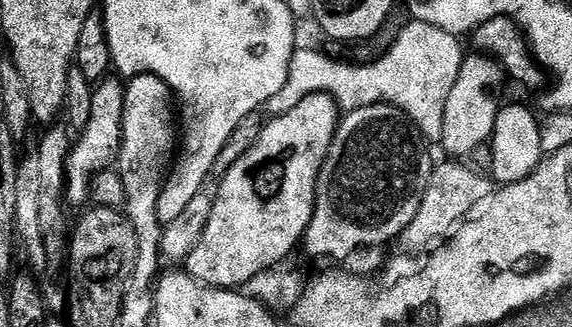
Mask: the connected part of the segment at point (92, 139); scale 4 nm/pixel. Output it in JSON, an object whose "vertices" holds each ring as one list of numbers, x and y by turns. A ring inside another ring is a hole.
{"vertices":[[104,81,93,90,93,113,89,113,89,125,78,132,67,154,67,194,66,202,82,208,93,191,97,173,107,168,114,168,119,158,122,145,122,113,125,109,126,86,121,82]]}

